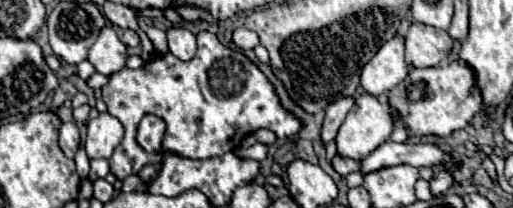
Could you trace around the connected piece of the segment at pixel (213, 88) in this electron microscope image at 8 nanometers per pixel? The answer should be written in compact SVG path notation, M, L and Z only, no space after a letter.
M201 31L197 35L197 55L191 61L179 61L171 53L155 55L135 71L121 69L119 73L113 73L109 83L101 91L109 113L117 117L125 127L123 143L109 159L111 173L115 173L117 179L125 179L127 175L137 175L145 165L159 163L161 159L159 155L145 157L145 151L137 143L137 125L141 123L143 115L149 113L161 117L167 123L163 149L189 159L209 159L215 155L223 155L225 151L235 151L241 145L241 141L247 135L255 133L257 129L271 129L279 139L291 139L305 127L305 121L299 115L287 111L281 105L279 95L271 85L271 81L267 79L267 75L245 53L221 45L219 39L209 31Z

